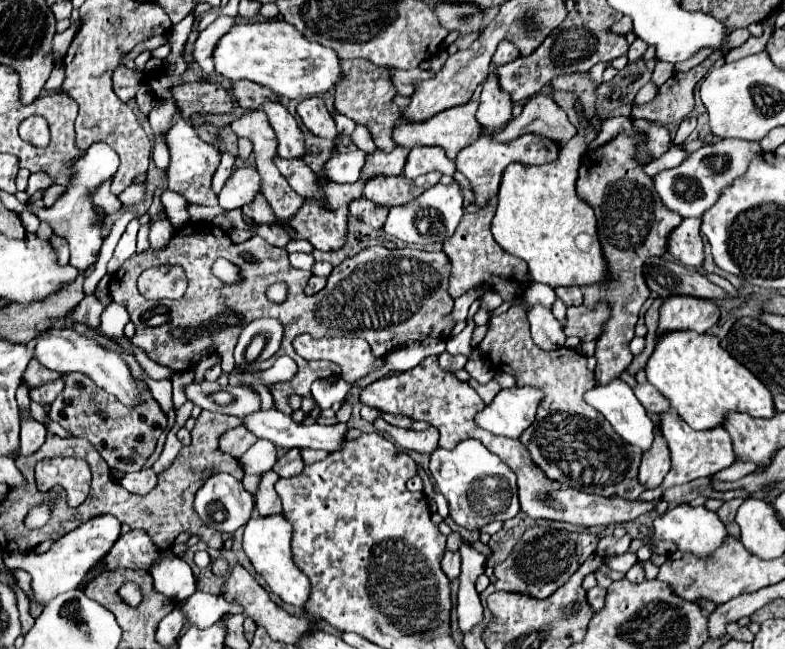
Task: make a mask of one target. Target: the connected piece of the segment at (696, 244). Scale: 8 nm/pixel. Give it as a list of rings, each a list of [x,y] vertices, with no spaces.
[[[683,219],[683,223],[669,233],[667,251],[687,267],[701,267],[703,263],[703,241],[699,225],[701,219]]]

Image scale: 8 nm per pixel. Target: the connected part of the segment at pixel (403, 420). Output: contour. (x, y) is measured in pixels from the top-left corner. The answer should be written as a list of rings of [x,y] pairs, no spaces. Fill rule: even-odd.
[[[383,413],[380,416],[382,419],[385,419],[389,424],[401,427],[405,429],[409,429],[413,423],[415,423],[415,419],[409,419],[409,417],[402,416],[402,415],[394,415],[389,413]]]

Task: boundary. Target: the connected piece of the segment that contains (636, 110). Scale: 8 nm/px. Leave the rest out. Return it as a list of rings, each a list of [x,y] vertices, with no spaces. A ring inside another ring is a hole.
[[[703,61],[701,65],[689,69],[687,73],[675,73],[671,79],[667,79],[661,87],[659,87],[659,95],[647,103],[647,105],[633,105],[633,117],[635,119],[647,119],[651,123],[661,123],[661,125],[667,125],[667,123],[675,123],[675,121],[683,121],[691,111],[693,111],[693,89],[697,85],[697,81],[701,81],[709,71],[709,67],[713,67],[715,61]]]

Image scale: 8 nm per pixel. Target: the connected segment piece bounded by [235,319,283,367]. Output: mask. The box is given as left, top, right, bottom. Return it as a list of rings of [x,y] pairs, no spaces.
[[[255,319],[255,321],[251,321],[251,325],[247,325],[243,329],[243,333],[239,337],[239,343],[235,347],[235,363],[239,367],[247,365],[243,353],[245,353],[247,345],[253,341],[253,337],[257,337],[257,335],[265,335],[265,339],[267,339],[261,355],[257,357],[257,363],[259,363],[259,361],[271,357],[279,349],[281,339],[283,339],[283,327],[281,327],[281,323],[277,319]]]

